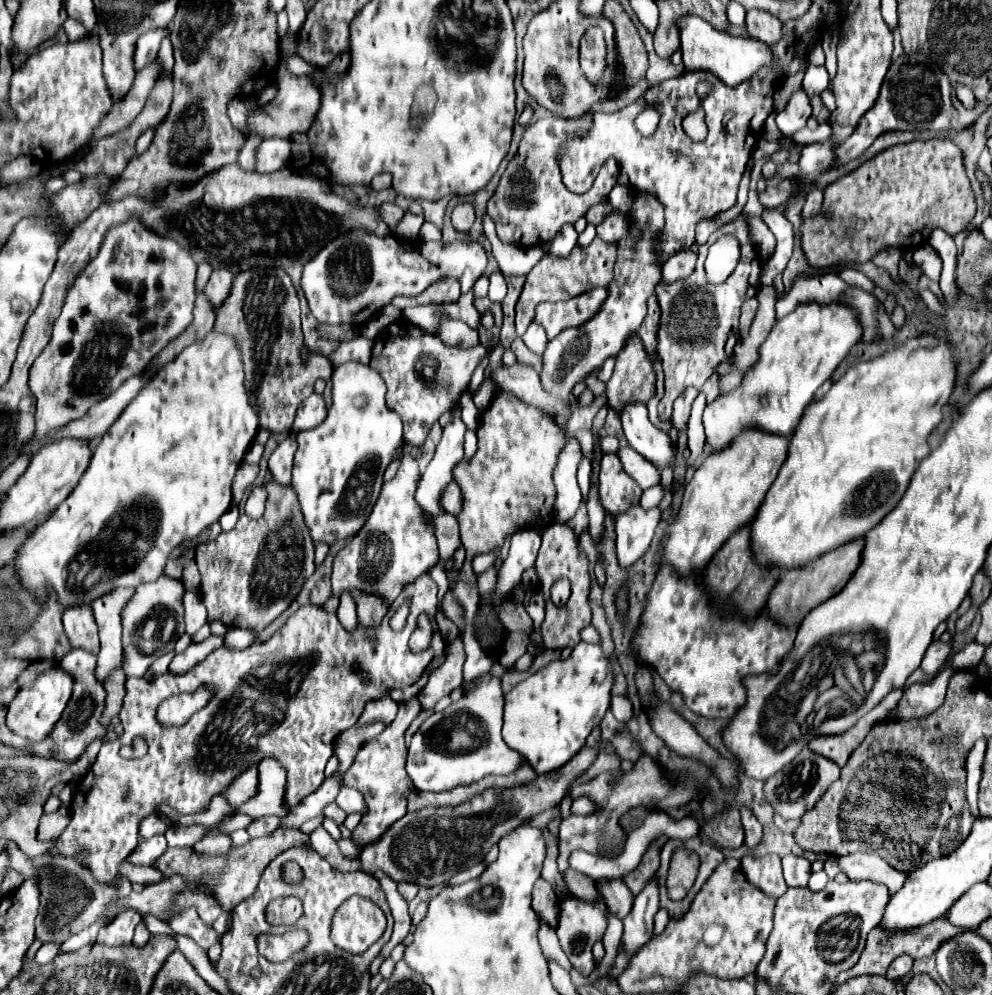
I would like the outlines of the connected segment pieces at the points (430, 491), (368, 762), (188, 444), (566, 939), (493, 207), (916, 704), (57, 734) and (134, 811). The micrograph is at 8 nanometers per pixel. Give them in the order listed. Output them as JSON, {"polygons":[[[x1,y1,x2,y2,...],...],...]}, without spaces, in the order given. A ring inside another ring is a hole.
{"polygons":[[[454,409,450,423,444,427,442,441,436,447,434,459,426,467,422,481,416,489,416,503,428,513,440,513,442,507,438,503,440,493,452,481,452,469,464,457,464,433,466,425,460,417,460,411]],[[416,697,400,703,396,719,384,729,382,735,366,741,360,747,358,755,354,757,352,767,348,769,348,773,344,773,344,783,348,787,358,789,368,803,366,815,362,816,352,834,352,839,362,846,374,843,376,837,380,837,380,833,384,833,384,829,388,829,388,825,392,825,394,821,404,817,407,812,408,793,416,791,416,789,412,789,412,781,408,781,408,775,404,771,404,757,406,757,408,749,404,745,404,735,400,735,400,733,406,733,408,725,420,713,420,709,422,707,420,707]],[[212,331,202,341,196,341,190,347,186,347,174,361,166,363,152,377,152,381,148,381,148,385,140,391,136,401,132,401,132,405,128,405,128,409,124,409,124,413,102,435,102,439,94,447,92,461,88,465,88,471,80,479,80,483,60,503,60,507,48,519,44,519,44,523,38,525,34,535,18,549,16,571,18,571,20,583,24,585,24,589,32,591,36,597,44,597,44,589,50,583,52,589,58,593,60,603,64,607,72,607,72,605,90,603,98,595,102,595,102,593,106,593,110,589,116,589,116,587,136,587,140,583,158,579,162,575,162,569,166,565,166,559,168,559,170,551,174,551,182,541,190,541,196,535,200,535,206,527,216,523,224,511,228,511,228,507,232,503,232,489,230,489,232,487,232,479,234,479,236,469,242,463,248,447,252,445,252,439,256,437,256,433,258,433,258,411,254,409,254,405,250,403,250,397,246,395,244,369,242,369,238,343,236,343,236,339,232,335,224,335,224,333]],[[568,897,568,899,560,901,560,919,558,919,556,933,558,933,560,945,562,945,564,953,568,955,572,967,584,977,588,977,596,967,594,957,592,957,592,945,598,939,602,939,602,935,606,931,606,925,608,923,606,923,606,905,604,905,604,901,600,901,596,905,580,901,576,897]],[[582,115,578,119,540,119,534,125,526,127,526,133,520,141,518,153,510,159,494,195,488,201,488,215,496,223,496,233,500,241,512,243,518,247,534,247,548,243,566,223,576,223,586,211,608,199,610,189,616,185,618,179,618,165,608,161,600,175,596,177,592,189,588,193,576,195,564,189,560,181,560,169,556,169,556,141,568,133,568,129,588,129,592,125,592,115]],[[944,669,930,683,916,683,916,685,906,687,904,697,894,709,896,717,908,721,908,719,922,719,934,713,942,705,948,677,952,677,952,673,954,669]],[[72,649,72,653,64,657,64,661,60,661,60,667,74,679,72,699,68,701,68,707,72,707,72,713,66,713,56,723,56,729,52,731,52,737,48,737,48,741,42,741,40,745,32,743,30,753,36,757,46,757,46,759,52,757,52,759,68,763,68,761,76,761,92,741,102,739,108,733,108,725,100,723,104,703,106,703,106,689,96,677,96,655,94,653]],[[424,573,412,585,404,587,400,597,390,605,390,611,378,625,378,629,372,629,374,633,370,635,370,639,374,637,374,641,366,641,368,629,362,627,360,623,354,631,348,631,342,627,336,613,328,613,324,607,318,605,304,605,292,617,288,617,288,621,264,643,254,643,242,651,222,645,220,649,212,651,204,661,196,663,190,671,182,675,166,673,152,681,128,679,126,697,120,711,120,723,124,729,120,737,144,737,144,741,148,741,148,753,142,759,122,759,118,755,120,741,108,741,102,745,90,773,76,787,78,795,74,795,72,799,70,825,60,835,60,841,52,849,52,853,64,853,76,857,84,867,92,871,96,879,112,879,118,873,118,865,138,845,140,819,154,813,156,803,168,801,180,815,192,815,204,811,210,799,222,793,224,785,228,785,228,781,232,781,236,773,242,773,248,765,266,757,278,759,288,771,288,785,286,785,288,807,300,803,306,795,314,793,322,785,324,767,334,753,336,737,344,729,356,725,356,721,364,711,366,701,382,699,392,689,404,689,418,681,424,681,424,677,432,669,442,665,444,639,440,631,436,631,432,645,426,653,414,655,408,649,408,639,416,627,418,615,428,613,430,617,436,617,436,611,438,611,438,585,428,573],[406,597,410,597,412,601,412,611,406,621,406,627,400,633,396,633,390,629,388,619],[202,683,212,683,218,687,216,697,206,707,196,711,182,727,164,727,158,723,156,707,164,699,176,693,196,691,196,687],[82,851,86,851,86,855,78,857,78,853]]]}

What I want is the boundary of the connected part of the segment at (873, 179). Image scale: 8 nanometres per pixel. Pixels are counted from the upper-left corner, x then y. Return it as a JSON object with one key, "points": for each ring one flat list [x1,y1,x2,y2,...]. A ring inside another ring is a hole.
{"points":[[928,139,894,145,874,159,866,161,852,173,840,177,824,189,824,201,818,215,804,219,800,227,800,245,804,257,814,269,840,269,854,263,868,263,886,247,900,251,914,251,924,245,934,229,942,229,948,235,960,233,976,213,974,193,964,169,962,149,950,139]]}

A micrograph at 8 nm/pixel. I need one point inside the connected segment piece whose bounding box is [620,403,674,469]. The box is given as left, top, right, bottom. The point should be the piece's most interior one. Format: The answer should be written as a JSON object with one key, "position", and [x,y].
{"position":[652,443]}

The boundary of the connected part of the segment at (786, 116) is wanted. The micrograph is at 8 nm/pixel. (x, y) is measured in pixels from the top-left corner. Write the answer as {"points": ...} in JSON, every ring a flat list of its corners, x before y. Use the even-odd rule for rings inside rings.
{"points":[[800,89,800,91,796,91,796,93,790,97,786,109,776,115,776,123,778,123,778,127,780,127,780,131,782,131,784,135,792,135,792,133,796,133,798,129,806,127,806,121,808,121,808,117,810,117,810,113,812,113,810,99,808,99,808,95]]}

